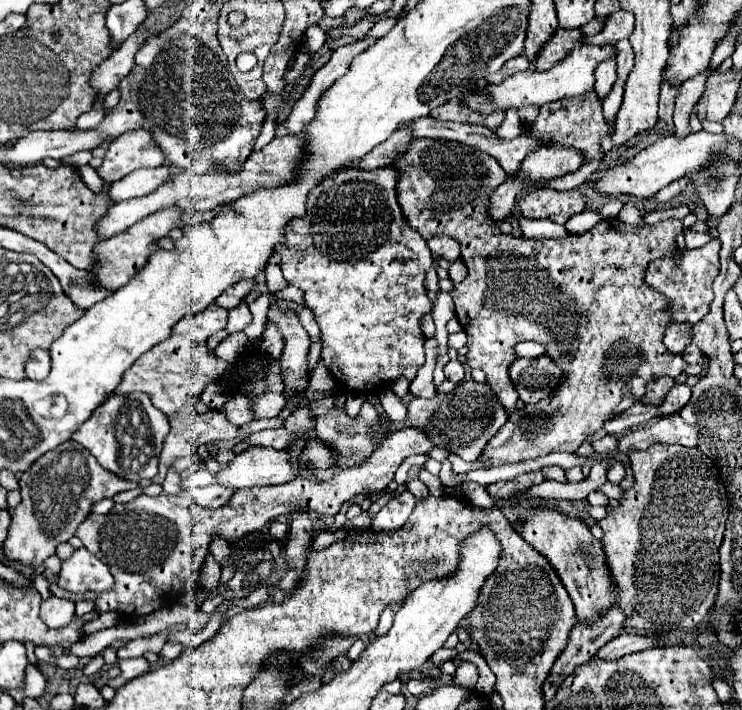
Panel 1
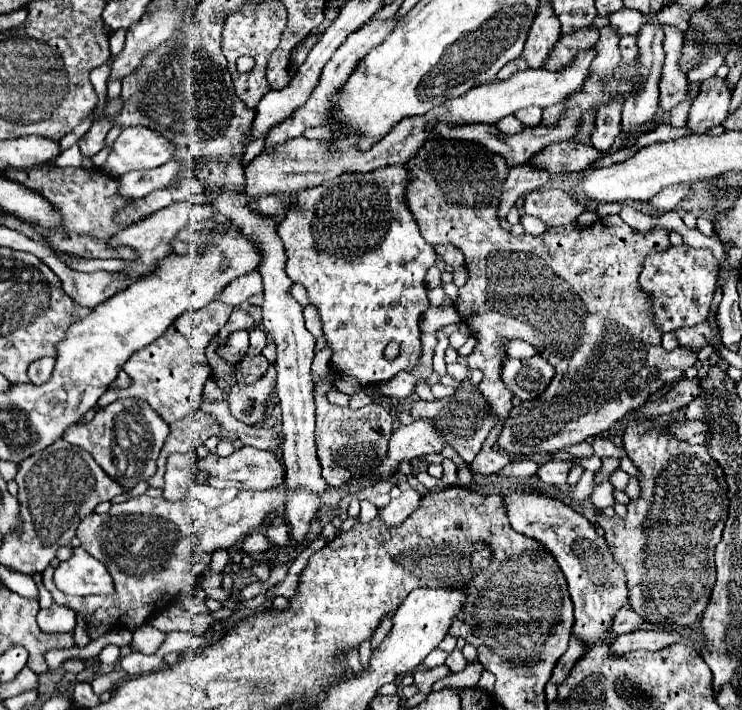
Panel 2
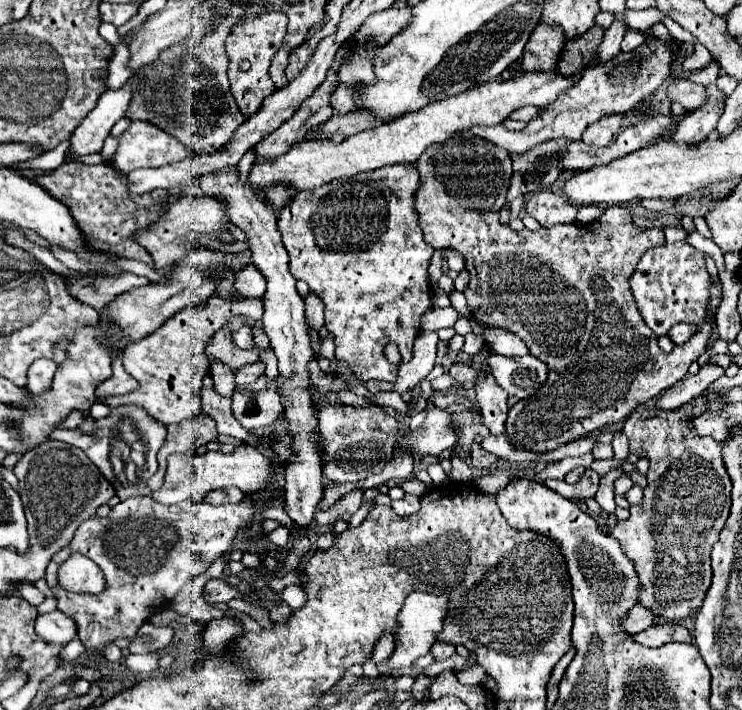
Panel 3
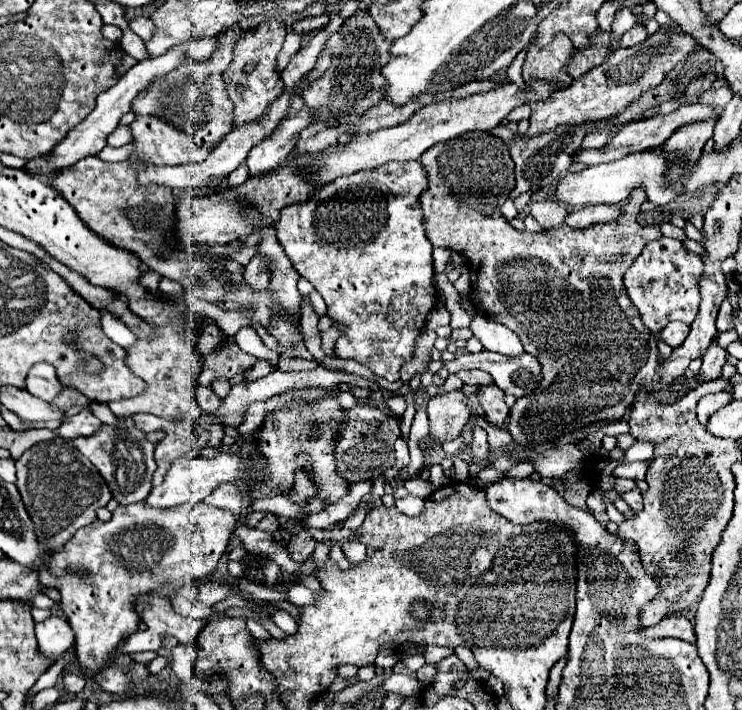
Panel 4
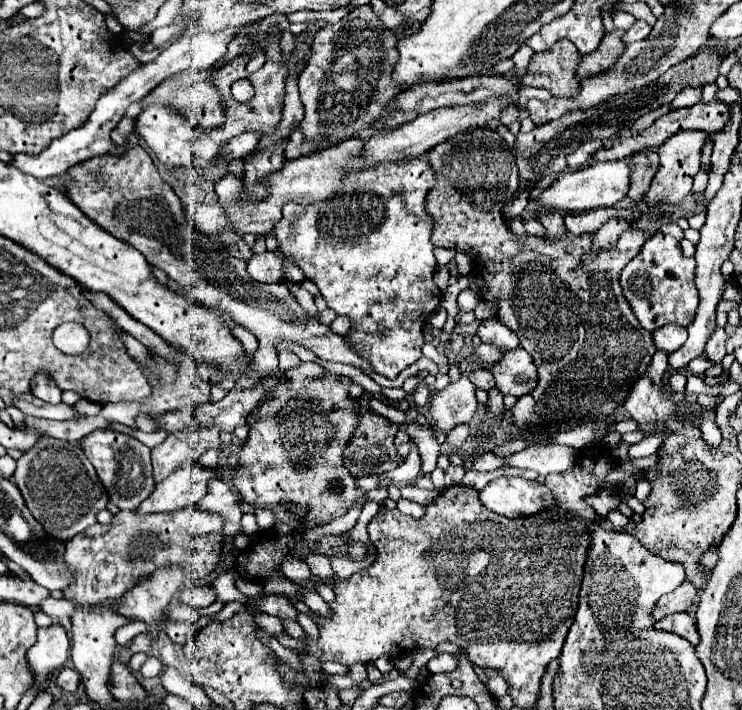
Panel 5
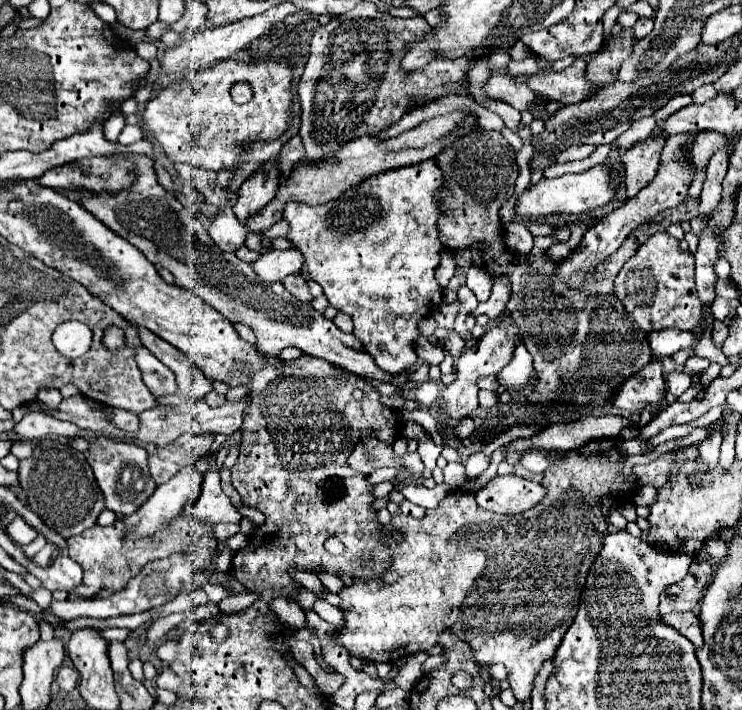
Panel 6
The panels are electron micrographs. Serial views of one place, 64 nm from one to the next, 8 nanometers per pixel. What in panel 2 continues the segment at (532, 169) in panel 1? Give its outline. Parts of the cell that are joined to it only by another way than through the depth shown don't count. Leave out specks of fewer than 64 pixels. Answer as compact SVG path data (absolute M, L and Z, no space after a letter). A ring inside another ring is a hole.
M556 142L540 150L530 162L534 166L542 166L544 170L552 170L552 174L564 172L584 172L596 160L604 158L606 152L586 146L580 142Z

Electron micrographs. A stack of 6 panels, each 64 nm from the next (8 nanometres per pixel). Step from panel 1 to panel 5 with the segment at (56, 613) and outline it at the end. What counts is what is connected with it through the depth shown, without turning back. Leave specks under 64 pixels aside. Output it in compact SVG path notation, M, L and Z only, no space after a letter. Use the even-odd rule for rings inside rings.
M62 626L38 630L38 642L26 652L28 668L34 674L34 686L44 682L56 668L68 660L68 636Z

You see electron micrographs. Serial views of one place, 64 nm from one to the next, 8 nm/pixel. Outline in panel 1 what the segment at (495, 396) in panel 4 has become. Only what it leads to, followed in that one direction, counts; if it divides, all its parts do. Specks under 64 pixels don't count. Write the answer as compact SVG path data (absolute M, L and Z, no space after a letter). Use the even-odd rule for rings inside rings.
M420 138L420 142L416 142L416 146L412 146L400 162L394 162L394 166L400 172L396 186L398 202L410 226L424 238L446 234L458 240L462 248L462 260L468 268L468 276L456 284L452 298L456 304L456 318L468 334L466 362L470 368L482 368L486 372L486 384L496 394L504 410L512 412L508 422L500 428L500 434L496 434L496 438L492 438L492 442L484 448L484 456L490 458L490 466L514 464L550 452L574 452L588 436L602 430L604 422L620 416L634 402L640 402L650 382L664 376L676 378L684 372L688 362L682 354L672 354L664 350L662 344L664 330L668 326L664 298L644 286L644 270L650 258L664 258L676 250L676 234L680 234L678 220L636 228L620 222L618 218L608 218L600 220L584 234L568 234L564 238L550 240L514 238L512 234L502 234L496 222L488 216L492 192L508 178L500 162L496 162L490 154L460 142ZM522 340L542 344L564 376L546 400L526 404L516 410L518 394L508 378L508 366L516 358L512 346Z

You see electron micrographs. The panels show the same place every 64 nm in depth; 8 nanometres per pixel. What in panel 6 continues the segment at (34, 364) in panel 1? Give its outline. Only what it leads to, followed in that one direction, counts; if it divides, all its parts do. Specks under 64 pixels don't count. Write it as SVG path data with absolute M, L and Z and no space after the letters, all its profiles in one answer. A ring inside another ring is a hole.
M42 390L38 394L38 400L44 402L48 408L58 408L60 402L62 402L62 396L60 396L58 390Z

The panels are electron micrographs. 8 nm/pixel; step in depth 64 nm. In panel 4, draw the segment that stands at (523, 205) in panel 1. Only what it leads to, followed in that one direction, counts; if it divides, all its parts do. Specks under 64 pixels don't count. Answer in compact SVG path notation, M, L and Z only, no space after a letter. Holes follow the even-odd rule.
M542 200L542 202L534 202L530 206L530 214L538 220L538 224L542 228L550 230L550 228L556 228L564 222L564 216L568 214L568 210L564 206L560 206L560 202Z

